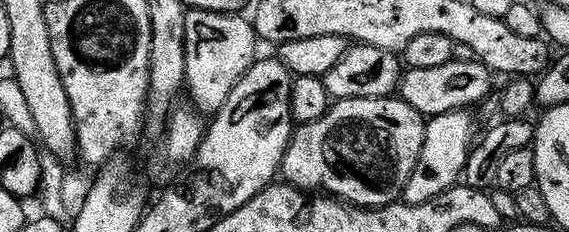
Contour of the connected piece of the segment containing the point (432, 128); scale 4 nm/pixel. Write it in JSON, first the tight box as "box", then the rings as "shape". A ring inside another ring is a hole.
{"box":[403,109,474,204],"shape":[[[463,109],[448,111],[445,114],[433,114],[424,123],[424,139],[418,152],[418,160],[404,185],[403,201],[409,204],[422,204],[438,192],[457,185],[464,173],[468,151],[474,142],[472,118]]]}

